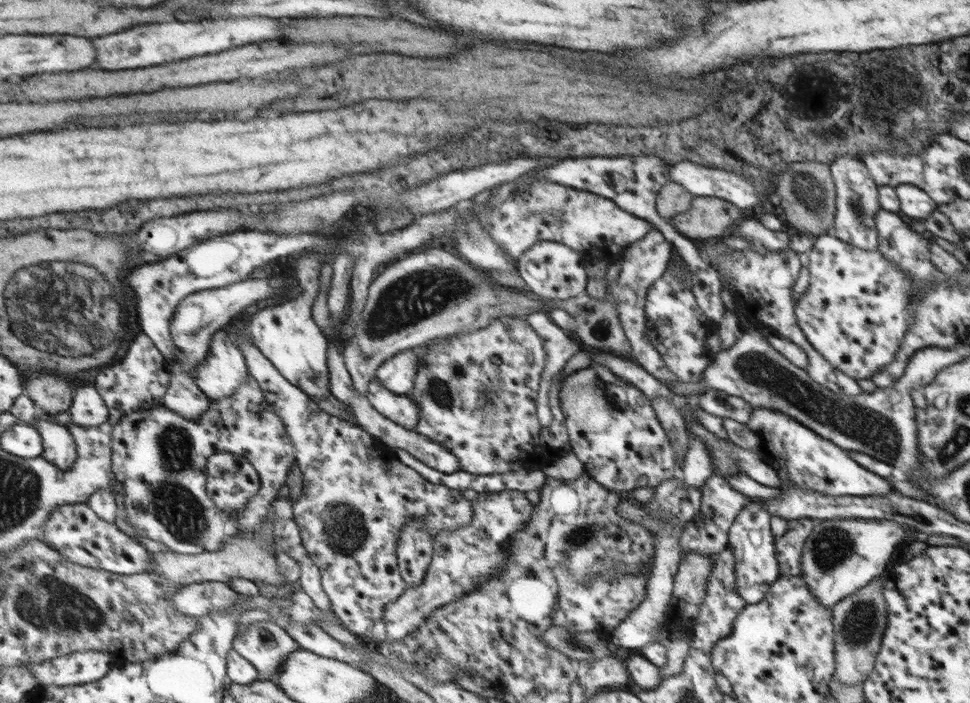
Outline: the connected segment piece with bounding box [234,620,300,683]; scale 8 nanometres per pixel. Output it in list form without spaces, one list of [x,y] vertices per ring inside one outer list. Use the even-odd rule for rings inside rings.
[[[267,620],[246,626],[236,637],[234,649],[255,665],[261,678],[277,683],[284,663],[300,644],[282,626]]]

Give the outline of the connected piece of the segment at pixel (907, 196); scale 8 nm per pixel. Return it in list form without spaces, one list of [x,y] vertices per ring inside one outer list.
[[[898,184],[894,187],[895,194],[899,199],[899,212],[911,219],[927,218],[935,209],[933,202],[923,190],[910,184]]]

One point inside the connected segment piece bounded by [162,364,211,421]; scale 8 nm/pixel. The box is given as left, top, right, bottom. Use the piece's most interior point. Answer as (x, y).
(184, 395)

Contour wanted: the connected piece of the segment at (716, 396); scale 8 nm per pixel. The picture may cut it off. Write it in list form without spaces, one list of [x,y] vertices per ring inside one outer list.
[[[707,389],[700,396],[700,409],[703,414],[721,419],[729,418],[744,425],[749,421],[751,408],[742,398],[715,389]]]

